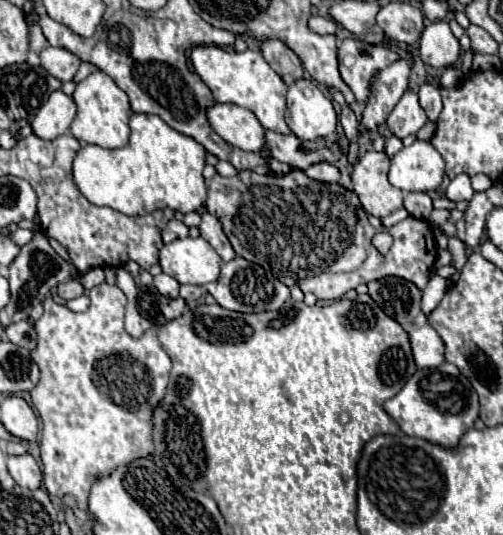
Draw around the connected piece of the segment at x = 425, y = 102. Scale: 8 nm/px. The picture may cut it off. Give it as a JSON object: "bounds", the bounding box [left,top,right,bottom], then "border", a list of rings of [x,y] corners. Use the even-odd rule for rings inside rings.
{"bounds":[419,84,443,122],"border":[[[423,84],[419,88],[419,104],[427,112],[427,118],[431,122],[435,122],[437,116],[439,116],[439,112],[441,112],[441,108],[443,108],[441,106],[441,94],[439,94],[439,90],[435,86],[431,86],[431,84]]]}

